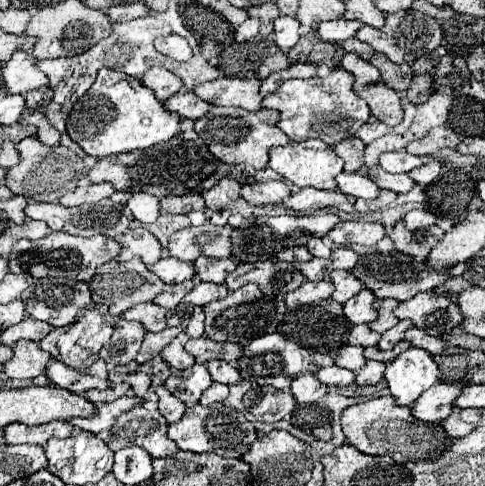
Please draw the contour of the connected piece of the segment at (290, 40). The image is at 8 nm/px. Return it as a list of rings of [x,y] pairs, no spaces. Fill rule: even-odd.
[[[282,15],[274,21],[274,41],[282,49],[282,53],[288,53],[300,39],[300,23],[296,17]]]

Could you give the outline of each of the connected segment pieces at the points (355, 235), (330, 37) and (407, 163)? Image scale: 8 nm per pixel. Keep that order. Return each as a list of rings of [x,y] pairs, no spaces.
[[[338,223],[330,233],[328,239],[332,239],[336,245],[346,247],[350,243],[358,245],[376,245],[386,235],[384,225],[380,223]]]
[[[332,19],[332,21],[324,21],[316,27],[318,35],[322,41],[328,43],[342,43],[348,37],[354,37],[356,31],[362,27],[360,21],[346,21],[346,19]]]
[[[398,151],[398,153],[384,153],[380,157],[380,163],[378,165],[384,171],[388,171],[388,173],[408,173],[414,167],[424,165],[424,159],[422,157],[416,157],[416,155],[410,155],[406,151]]]

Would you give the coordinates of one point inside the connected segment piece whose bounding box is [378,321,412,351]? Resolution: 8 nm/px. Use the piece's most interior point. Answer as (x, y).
(396, 334)

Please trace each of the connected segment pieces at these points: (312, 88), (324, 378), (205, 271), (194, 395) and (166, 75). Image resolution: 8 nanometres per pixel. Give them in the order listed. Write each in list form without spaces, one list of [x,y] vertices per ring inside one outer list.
[[[330,69],[324,77],[288,79],[262,99],[262,107],[276,109],[280,113],[276,127],[280,127],[290,141],[322,139],[332,147],[344,137],[356,135],[356,131],[370,119],[368,105],[352,91],[352,85],[354,75],[344,69]]]
[[[332,365],[332,367],[320,367],[316,371],[316,379],[324,385],[352,385],[354,373],[348,369],[340,369],[340,367]]]
[[[202,255],[194,261],[196,277],[200,277],[200,281],[206,281],[206,283],[224,283],[226,275],[234,269],[236,269],[236,261],[230,257],[228,259],[208,259]]]
[[[196,363],[190,369],[174,373],[174,395],[182,399],[186,405],[198,403],[208,383],[212,383],[208,369],[204,367],[204,363]]]
[[[150,67],[142,75],[140,81],[144,83],[144,87],[154,91],[154,95],[160,103],[164,103],[174,93],[178,93],[178,89],[182,87],[182,79],[176,77],[174,73],[170,73],[168,69],[164,69],[164,67]]]

